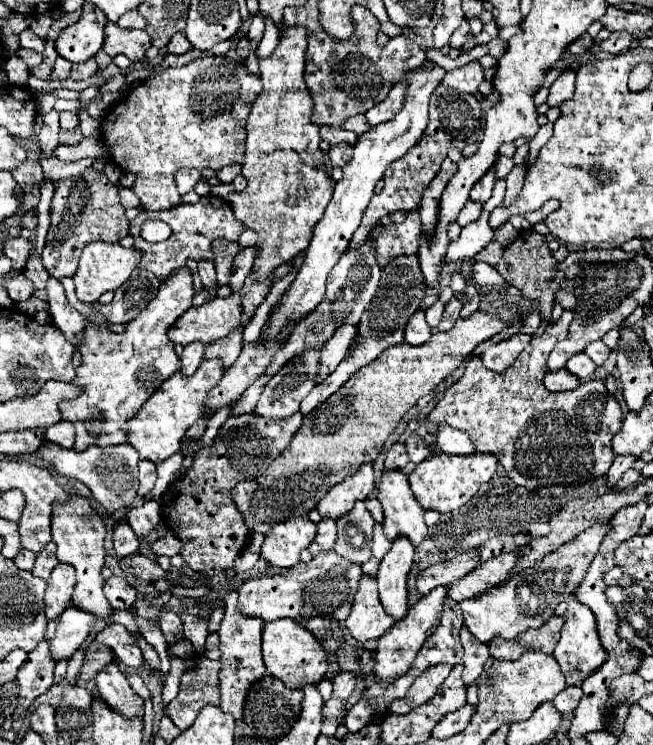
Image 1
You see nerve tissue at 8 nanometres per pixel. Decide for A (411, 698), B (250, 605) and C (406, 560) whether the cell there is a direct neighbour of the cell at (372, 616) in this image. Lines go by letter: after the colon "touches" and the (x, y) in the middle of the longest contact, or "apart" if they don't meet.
A: apart
B: touches (354, 596)
C: touches (381, 603)

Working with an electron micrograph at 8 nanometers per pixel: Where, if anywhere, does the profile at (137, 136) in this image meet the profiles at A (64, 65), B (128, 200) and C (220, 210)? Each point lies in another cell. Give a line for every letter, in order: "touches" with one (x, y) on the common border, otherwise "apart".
A: apart
B: touches (137, 198)
C: touches (164, 209)

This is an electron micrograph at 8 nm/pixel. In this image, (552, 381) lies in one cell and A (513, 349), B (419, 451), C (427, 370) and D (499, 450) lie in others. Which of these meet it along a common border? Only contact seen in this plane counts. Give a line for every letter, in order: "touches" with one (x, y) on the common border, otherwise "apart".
A: apart
B: apart
C: apart
D: touches (556, 391)

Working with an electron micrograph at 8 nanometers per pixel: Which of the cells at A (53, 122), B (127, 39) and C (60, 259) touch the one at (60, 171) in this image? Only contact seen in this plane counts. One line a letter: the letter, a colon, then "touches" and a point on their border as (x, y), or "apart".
A: touches (46, 155)
B: apart
C: touches (72, 176)

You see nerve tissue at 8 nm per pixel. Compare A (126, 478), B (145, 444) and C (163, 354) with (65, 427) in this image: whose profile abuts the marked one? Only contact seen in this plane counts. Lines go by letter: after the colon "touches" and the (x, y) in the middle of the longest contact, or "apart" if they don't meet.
A: touches (57, 443)
B: apart
C: touches (74, 427)

